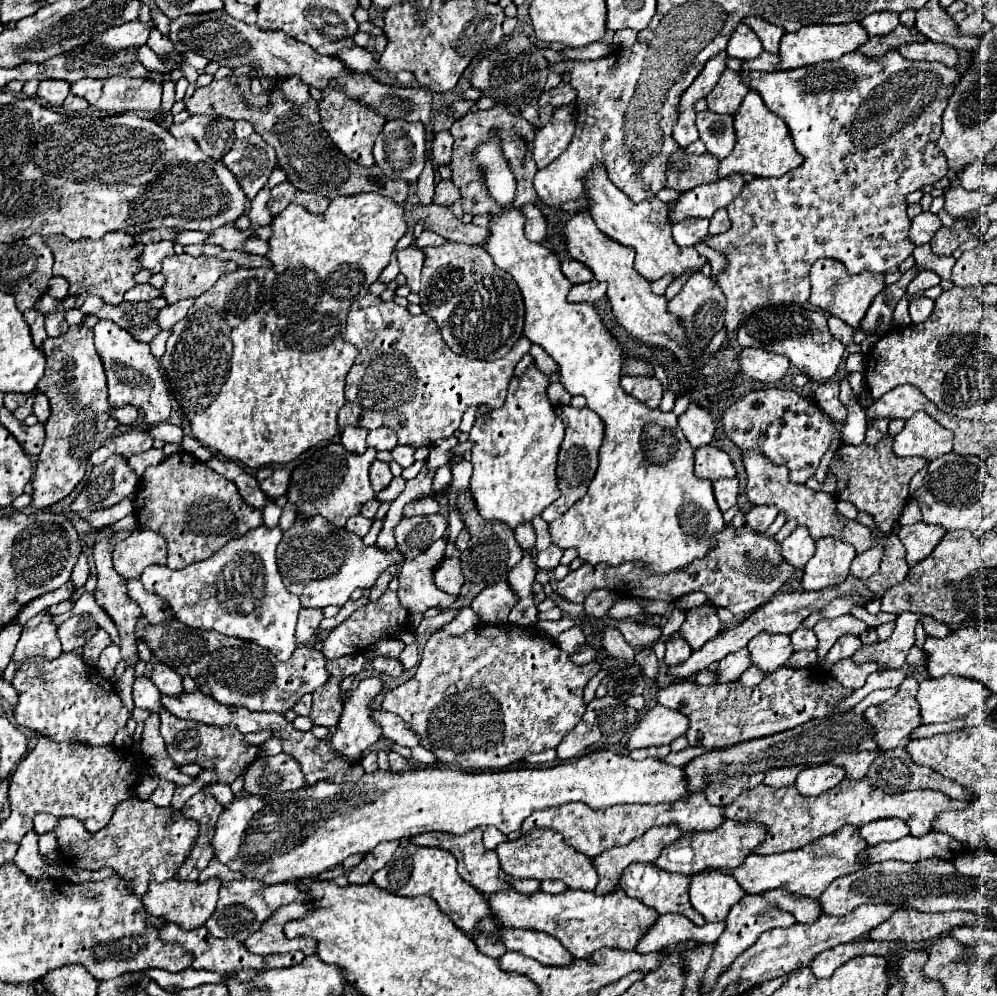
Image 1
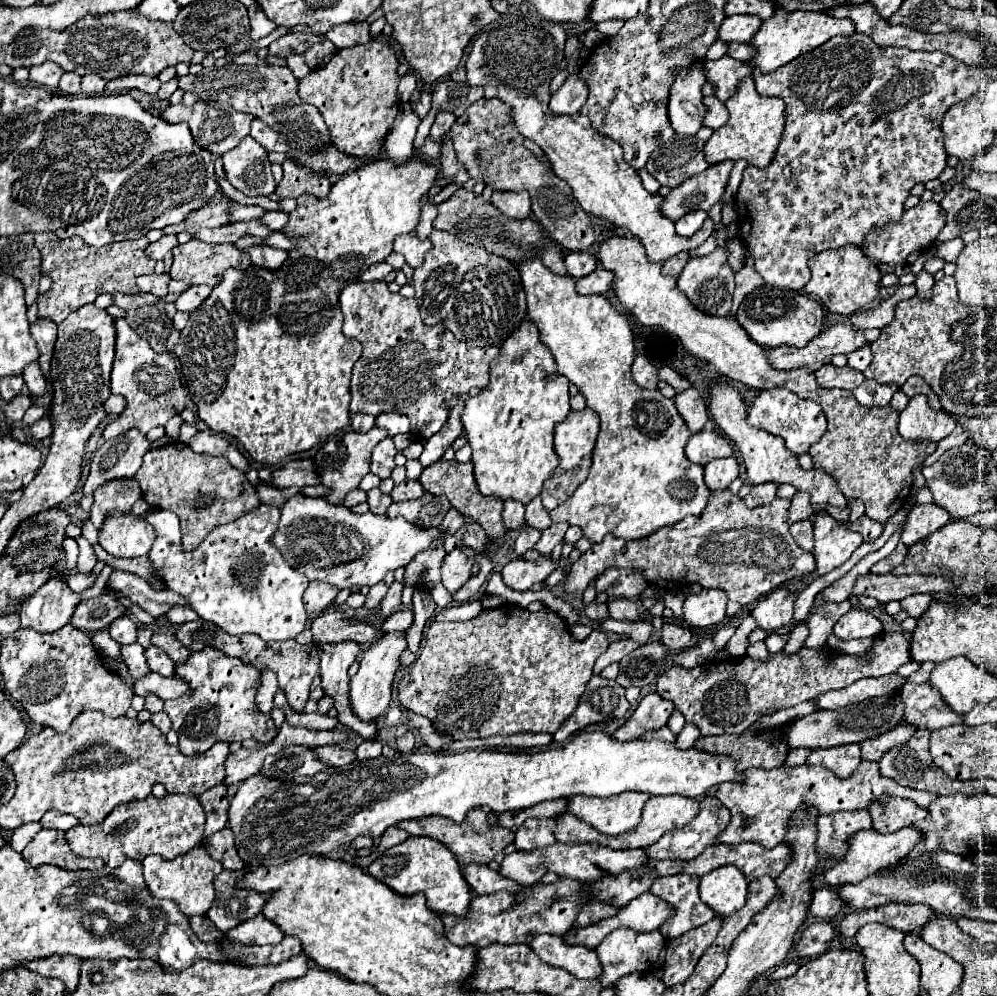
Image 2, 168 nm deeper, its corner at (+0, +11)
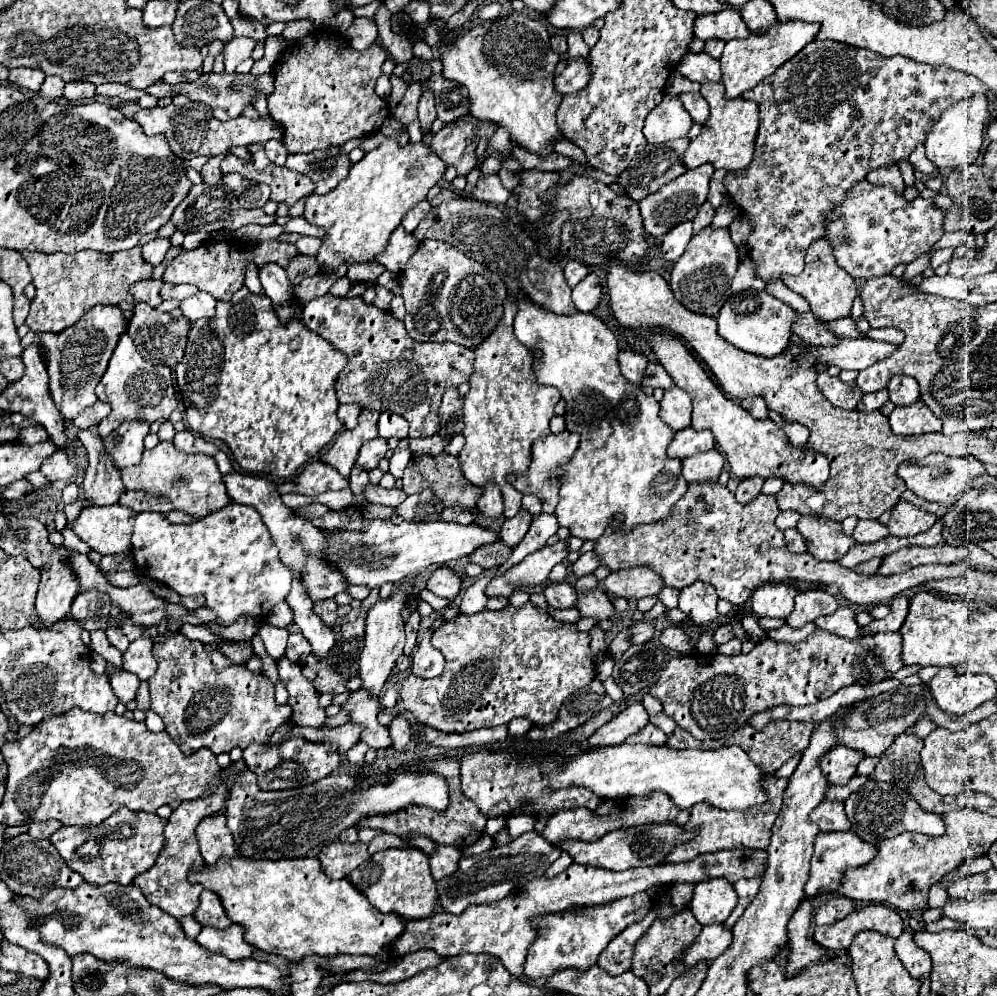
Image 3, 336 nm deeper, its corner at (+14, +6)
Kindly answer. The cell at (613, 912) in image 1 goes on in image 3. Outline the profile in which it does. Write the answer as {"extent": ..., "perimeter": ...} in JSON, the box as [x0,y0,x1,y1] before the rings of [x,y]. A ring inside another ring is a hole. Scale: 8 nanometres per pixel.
{"extent":[430,845,462,881],"perimeter":[[[438,845],[438,851],[434,855],[430,855],[430,869],[432,869],[432,877],[436,881],[450,877],[458,871],[458,861],[462,857],[462,851],[454,845]]]}

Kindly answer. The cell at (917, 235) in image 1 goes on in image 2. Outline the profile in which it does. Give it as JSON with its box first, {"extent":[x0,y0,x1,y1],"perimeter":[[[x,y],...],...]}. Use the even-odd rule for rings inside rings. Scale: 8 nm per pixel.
{"extent":[862,200,946,266],"perimeter":[[[930,200],[930,202],[920,202],[918,206],[904,210],[904,216],[900,222],[894,224],[886,224],[882,228],[872,228],[866,234],[862,252],[878,266],[878,264],[888,264],[888,266],[898,266],[902,264],[912,252],[926,252],[928,248],[934,246],[938,232],[944,228],[946,224],[946,212],[944,208]]]}

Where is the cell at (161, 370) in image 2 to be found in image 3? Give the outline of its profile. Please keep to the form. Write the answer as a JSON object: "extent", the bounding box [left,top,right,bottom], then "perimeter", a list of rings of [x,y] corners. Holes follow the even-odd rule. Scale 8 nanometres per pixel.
{"extent":[96,333,176,437],"perimeter":[[[126,333],[120,335],[118,345],[108,363],[108,369],[104,377],[100,379],[96,391],[98,391],[100,401],[112,405],[112,413],[106,419],[102,419],[98,425],[100,437],[106,437],[108,433],[112,433],[122,421],[154,423],[158,419],[170,417],[170,413],[176,409],[176,397],[174,397],[174,387],[172,387],[172,367],[148,363],[136,351],[132,339]]]}

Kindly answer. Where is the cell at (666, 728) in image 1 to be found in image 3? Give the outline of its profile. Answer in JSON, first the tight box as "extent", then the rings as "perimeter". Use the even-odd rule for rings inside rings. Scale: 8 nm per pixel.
{"extent":[588,703,648,747],"perimeter":[[[632,703],[628,709],[624,709],[620,715],[616,715],[610,723],[600,727],[588,743],[592,747],[602,745],[620,745],[626,741],[628,735],[638,733],[644,725],[648,725],[648,713],[642,703]]]}

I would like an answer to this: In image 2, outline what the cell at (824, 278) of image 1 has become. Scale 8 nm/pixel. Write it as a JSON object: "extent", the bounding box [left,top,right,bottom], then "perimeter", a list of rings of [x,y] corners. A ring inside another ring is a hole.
{"extent":[804,244,880,316],"perimeter":[[[848,244],[842,250],[840,248],[838,250],[824,250],[822,254],[812,256],[810,258],[810,272],[812,272],[810,282],[804,286],[806,294],[820,298],[820,302],[832,314],[850,316],[878,298],[878,292],[880,292],[878,266],[874,266],[874,262],[870,262],[864,256],[864,252],[854,244]]]}

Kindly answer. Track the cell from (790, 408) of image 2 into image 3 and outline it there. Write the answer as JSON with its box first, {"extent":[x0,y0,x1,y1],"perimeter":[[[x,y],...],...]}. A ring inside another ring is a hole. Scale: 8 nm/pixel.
{"extent":[740,397,768,419],"perimeter":[[[746,397],[746,399],[742,399],[742,403],[740,403],[754,419],[768,419],[768,405],[766,405],[766,401],[762,399],[762,397]]]}

